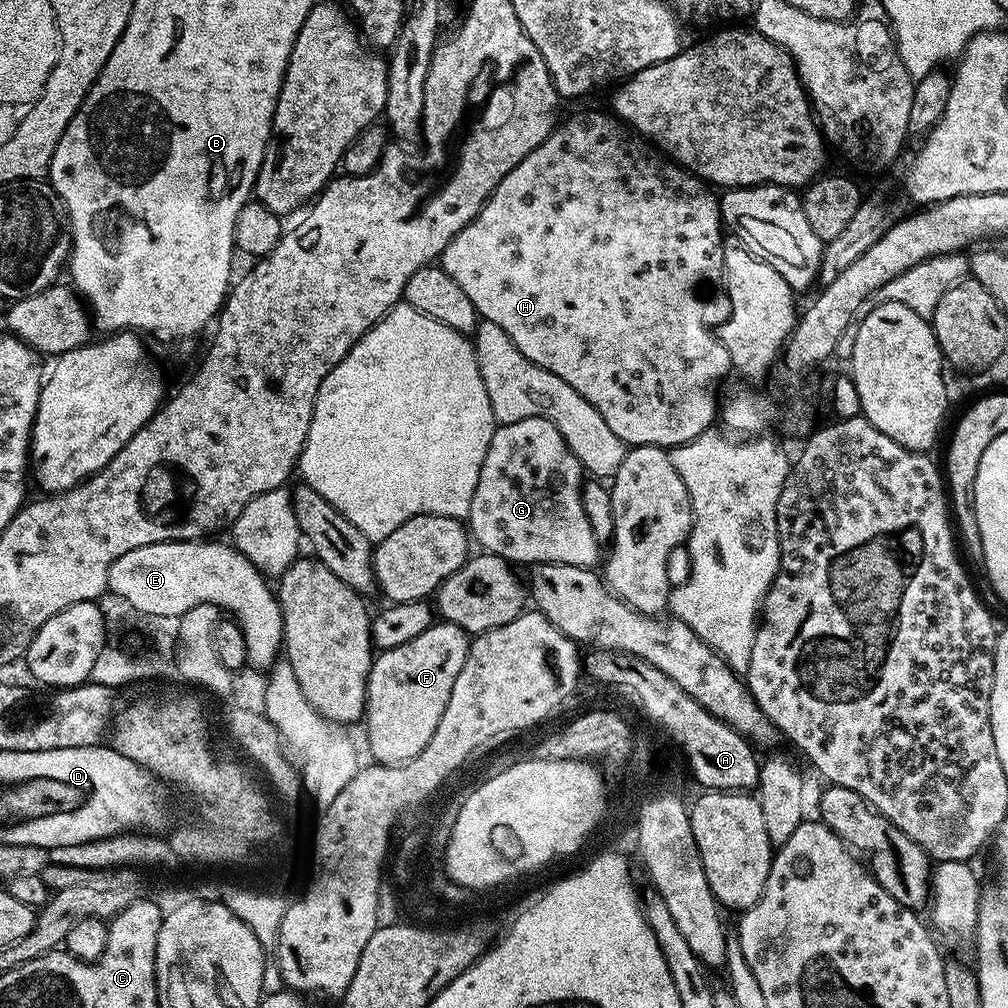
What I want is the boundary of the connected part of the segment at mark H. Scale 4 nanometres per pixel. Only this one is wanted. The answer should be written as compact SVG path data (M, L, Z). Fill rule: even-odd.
M605 111L605 112L606 112L606 113L604 113L604 112L580 112L580 113L578 113L578 114L577 114L577 116L572 116L572 117L570 117L570 118L569 118L569 120L568 120L568 121L566 121L566 122L565 122L565 124L564 124L564 121L563 121L563 122L560 122L560 123L557 123L557 125L556 125L556 127L555 127L555 128L553 128L553 130L552 130L552 132L551 132L551 134L550 134L550 135L548 135L548 136L547 136L547 138L546 138L546 139L545 139L545 140L543 140L543 141L542 141L542 142L541 142L541 143L540 143L540 145L538 145L538 146L537 146L537 148L536 148L536 149L535 149L535 150L534 150L534 151L532 151L532 152L531 152L531 153L530 153L530 154L526 154L526 158L522 158L522 162L518 162L518 166L514 166L514 170L510 170L510 174L506 174L506 178L502 178L502 182L498 182L498 186L497 186L497 187L496 187L496 189L495 189L495 190L494 190L494 191L493 191L493 192L492 192L492 196L491 196L491 198L489 198L489 199L488 199L488 201L486 201L486 203L485 203L485 204L484 204L484 205L483 205L483 206L482 206L482 210L481 210L481 211L480 211L480 212L479 212L479 213L478 213L478 215L476 215L476 217L475 217L475 218L474 218L474 219L472 219L472 221L471 221L471 222L469 222L469 223L468 223L468 225L466 225L466 226L465 226L465 228L463 228L463 229L462 229L462 230L458 230L458 234L454 234L454 238L453 238L453 239L452 239L452 241L451 241L451 242L450 242L450 243L449 243L449 244L448 244L448 245L447 245L447 246L446 246L446 250L445 250L445 251L444 251L444 253L442 253L442 254L441 254L441 255L440 255L440 259L439 259L439 261L438 261L438 264L439 264L439 267L441 267L441 268L443 268L443 270L444 270L444 272L445 272L445 273L446 273L446 274L450 274L450 278L454 278L454 282L458 282L458 286L462 286L462 290L463 290L463 291L464 291L464 292L465 292L465 293L466 293L466 298L470 298L470 302L474 302L474 306L475 306L475 307L476 307L476 314L477 314L477 317L480 317L480 318L483 318L483 319L486 319L486 320L489 320L489 321L490 321L490 322L498 322L498 326L502 326L502 330L506 330L506 334L510 334L510 338L511 338L511 339L512 339L512 341L513 341L513 342L514 342L514 346L518 346L518 350L522 350L522 354L523 354L523 355L524 355L524 356L525 356L525 357L526 357L526 358L530 358L530 362L534 362L534 363L535 363L535 364L537 364L537 365L538 365L538 366L542 366L542 367L543 367L543 368L545 368L545 369L546 369L546 370L550 370L550 374L558 374L558 378L562 378L562 382L570 382L570 386L574 386L574 390L578 390L578 394L582 394L582 398L586 398L586 402L590 402L590 403L591 403L591 404L592 404L592 405L593 405L593 406L594 406L594 410L598 410L598 414L602 414L602 418L606 418L606 426L610 426L610 430L614 430L614 434L618 434L618 438L622 438L622 439L623 439L623 440L624 440L624 443L625 443L625 444L627 444L627 445L629 445L629 446L635 446L635 445L638 445L638 444L652 444L652 445L653 445L653 446L655 446L655 448L662 448L662 449L665 449L665 450L671 450L671 449L673 449L673 448L676 448L676 447L678 447L678 445L679 445L679 444L685 444L685 443L686 443L686 442L690 442L690 441L691 441L691 440L693 440L693 439L694 439L694 438L698 438L698 434L702 434L702 433L703 433L703 432L707 432L707 431L709 431L709 429L711 429L711 428L712 428L712 427L713 427L713 425L715 425L715 424L716 424L716 423L717 423L717 420L718 420L718 396L717 396L717 400L716 400L716 383L718 383L718 382L719 382L719 380L720 380L720 379L722 379L722 378L723 378L723 376L724 376L724 375L726 375L726 374L727 374L727 372L730 372L730 369L731 369L731 368L732 368L732 363L731 363L731 362L730 362L730 354L729 354L729 353L728 353L728 351L727 351L727 350L726 350L726 346L722 346L722 342L721 342L721 341L720 341L720 340L718 340L718 339L717 339L717 338L716 338L716 333L715 333L715 331L714 331L714 330L715 330L715 329L717 329L717 328L719 328L719 327L720 327L720 324L721 324L721 323L722 323L722 322L726 322L726 318L727 318L727 317L728 317L728 316L729 316L729 315L730 315L730 298L729 298L729 297L728 297L728 291L726 291L726 289L724 289L724 267L723 267L723 266L722 266L722 254L723 254L723 253L724 253L724 237L725 237L725 235L726 235L726 232L725 232L725 229L724 229L724 228L723 228L723 227L722 227L722 221L721 221L721 219L720 219L720 202L719 202L719 199L718 199L718 196L717 196L717 193L715 193L715 194L714 194L714 193L712 193L712 192L715 192L715 191L713 191L713 189L712 189L712 188L711 188L711 187L709 187L709 185L708 185L708 184L707 184L707 183L705 183L705 181L703 181L703 180L701 180L701 179L700 179L700 177L699 177L699 176L694 176L694 175L692 175L692 173L691 173L691 172L689 172L689 171L688 171L688 169L687 169L687 168L685 168L685 167L683 167L683 166L681 166L681 165L679 165L679 164L677 164L677 163L675 163L675 162L673 162L673 161L671 161L671 160L669 160L669 159L668 159L668 157L667 157L667 156L665 156L665 155L664 155L664 153L663 153L663 152L661 152L661 151L660 151L660 149L659 149L659 148L657 148L657 147L655 147L655 146L653 146L653 145L652 145L652 144L651 144L651 143L649 143L649 141L647 141L647 140L645 140L645 139L644 139L644 137L643 137L643 136L641 136L641 135L640 135L640 133L638 133L638 132L633 132L633 131L632 131L632 129L631 129L631 128L629 128L629 127L628 127L628 125L627 125L627 124L625 124L625 123L624 123L624 121L623 121L623 120L621 120L621 119L619 119L619 118L617 118L617 117L616 117L616 116L615 116L615 115L612 115L612 114L609 114L609 113L608 113L608 112L607 112L607 111Z

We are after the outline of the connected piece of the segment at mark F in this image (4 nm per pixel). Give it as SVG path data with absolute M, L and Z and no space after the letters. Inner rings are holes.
M433 622L418 638L385 648L373 659L362 724L368 727L366 741L375 763L403 764L426 750L426 742L434 738L442 710L450 702L454 681L466 663L469 643L469 633L458 626Z

